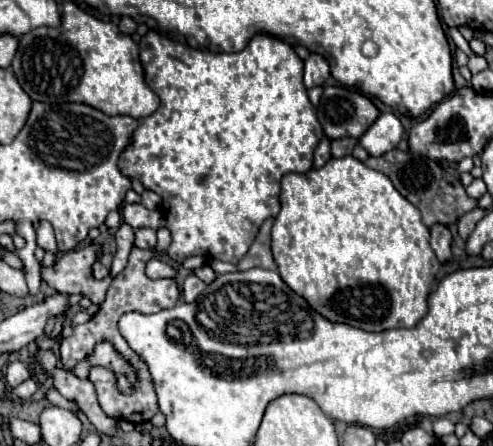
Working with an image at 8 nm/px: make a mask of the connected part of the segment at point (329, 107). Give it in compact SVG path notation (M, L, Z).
M324 86L316 114L326 136L334 140L344 136L360 138L380 112L374 102L358 90L346 86Z

